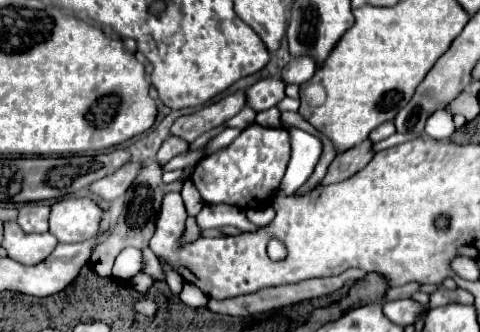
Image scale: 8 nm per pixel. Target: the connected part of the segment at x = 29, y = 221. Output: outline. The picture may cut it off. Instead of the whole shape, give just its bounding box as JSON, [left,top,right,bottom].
[16,203,50,233]

